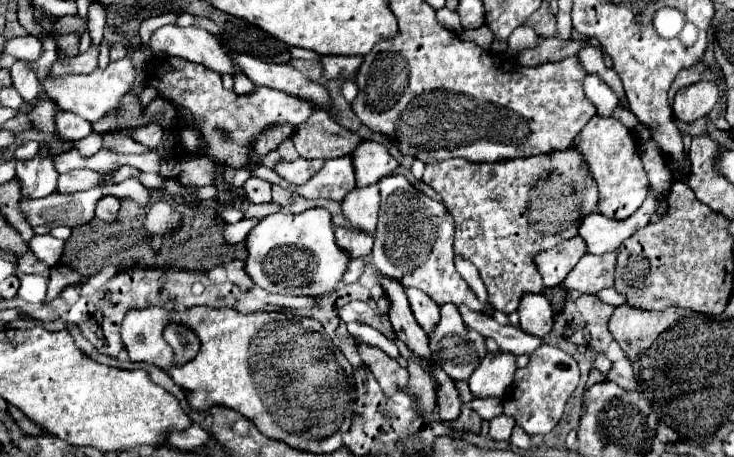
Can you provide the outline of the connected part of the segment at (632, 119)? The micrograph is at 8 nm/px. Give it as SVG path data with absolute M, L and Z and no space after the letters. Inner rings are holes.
M618 107L614 113L612 113L616 119L620 119L626 127L630 127L630 129L634 129L634 127L638 127L640 125L640 121L636 119L636 115L632 115L632 111L628 111L628 109L622 109L622 107Z

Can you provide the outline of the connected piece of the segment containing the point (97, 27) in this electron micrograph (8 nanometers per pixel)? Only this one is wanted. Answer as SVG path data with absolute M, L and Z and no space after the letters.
M90 3L90 33L94 35L94 43L102 41L104 23L106 23L106 11L102 11L98 3Z

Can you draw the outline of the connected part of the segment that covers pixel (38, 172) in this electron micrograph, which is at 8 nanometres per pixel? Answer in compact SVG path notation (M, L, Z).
M36 153L30 159L16 161L16 179L20 183L22 195L28 199L40 199L56 191L58 171L50 157Z

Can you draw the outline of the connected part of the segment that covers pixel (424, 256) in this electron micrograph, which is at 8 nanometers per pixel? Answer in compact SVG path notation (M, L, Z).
M388 175L378 181L378 187L382 205L370 263L374 263L380 275L398 281L402 287L416 287L424 291L438 305L466 303L474 311L492 315L496 311L494 305L490 301L482 303L454 267L454 219L444 203L426 197L410 185L404 175Z

